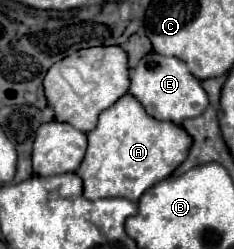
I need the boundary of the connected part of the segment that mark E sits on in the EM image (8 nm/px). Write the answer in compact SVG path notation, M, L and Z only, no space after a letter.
M154 51L142 57L136 69L130 73L130 93L144 105L148 115L174 123L196 117L208 107L208 95L202 89L200 79L188 71L186 63L178 57L164 57Z

